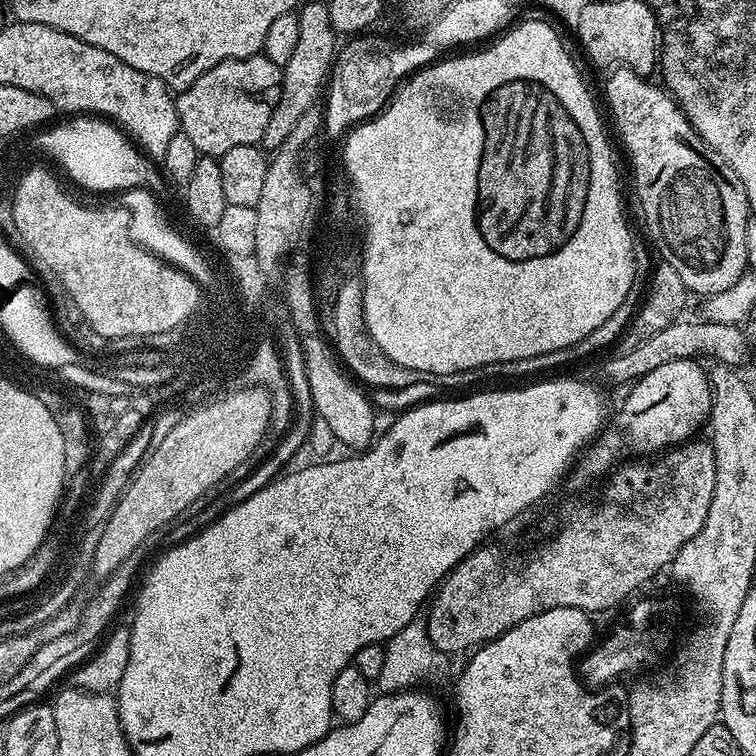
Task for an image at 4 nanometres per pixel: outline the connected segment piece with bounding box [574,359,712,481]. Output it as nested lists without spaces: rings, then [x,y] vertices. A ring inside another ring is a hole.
[[[695,359],[666,362],[666,366],[658,366],[658,370],[650,370],[650,374],[635,381],[627,389],[628,397],[620,413],[611,417],[604,431],[577,459],[574,476],[599,481],[629,458],[648,458],[693,439],[712,413],[710,376],[696,364],[699,363]]]

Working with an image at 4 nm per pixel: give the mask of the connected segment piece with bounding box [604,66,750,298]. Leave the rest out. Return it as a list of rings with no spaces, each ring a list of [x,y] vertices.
[[[623,66],[613,67],[609,72],[612,73],[609,74],[608,81],[604,84],[604,96],[608,99],[608,108],[612,111],[613,118],[616,119],[616,128],[620,131],[621,138],[624,139],[624,148],[628,151],[629,158],[632,159],[632,176],[636,179],[636,196],[640,199],[640,208],[644,211],[644,220],[648,223],[648,232],[652,235],[657,250],[660,251],[659,259],[669,263],[670,266],[674,266],[689,293],[696,295],[697,292],[700,298],[717,296],[719,292],[730,290],[730,286],[734,286],[734,282],[738,282],[738,278],[746,275],[747,268],[744,267],[748,264],[748,215],[750,215],[750,209],[746,198],[746,190],[742,186],[738,174],[734,174],[734,170],[729,164],[692,129],[692,123],[684,117],[684,111],[682,111],[680,105],[672,99],[671,95],[659,83],[656,83],[657,85],[651,84],[653,82],[651,79],[639,76],[632,68]]]

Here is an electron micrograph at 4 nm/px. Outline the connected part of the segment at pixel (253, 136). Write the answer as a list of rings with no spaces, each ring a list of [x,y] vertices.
[[[262,54],[222,61],[218,66],[206,70],[206,74],[199,76],[189,88],[183,89],[175,97],[176,117],[180,119],[179,131],[194,142],[201,154],[217,158],[224,156],[226,150],[234,146],[259,145],[266,134],[266,122],[270,122],[274,93],[279,89],[281,75],[281,65],[270,62],[270,58]]]

